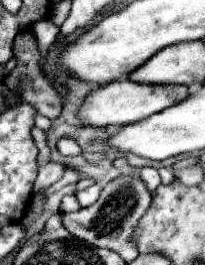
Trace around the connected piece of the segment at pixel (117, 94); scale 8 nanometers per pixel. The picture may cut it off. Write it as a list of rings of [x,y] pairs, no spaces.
[[[119,79],[115,83],[107,83],[87,93],[83,103],[79,105],[77,117],[81,125],[87,127],[109,127],[109,125],[127,125],[141,119],[147,119],[153,113],[159,113],[187,97],[185,85],[139,85],[127,79]]]

